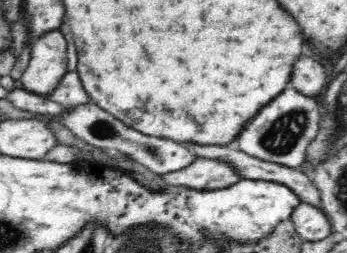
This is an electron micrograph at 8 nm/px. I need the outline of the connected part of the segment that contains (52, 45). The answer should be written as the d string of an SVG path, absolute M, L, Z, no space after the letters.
M59 29L47 32L31 48L27 69L20 78L25 90L48 96L68 72L67 43Z

